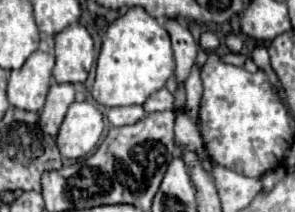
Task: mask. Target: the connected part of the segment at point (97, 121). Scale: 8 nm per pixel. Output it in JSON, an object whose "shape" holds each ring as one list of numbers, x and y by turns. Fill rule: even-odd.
{"shape":[[90,102,70,104,66,118,56,136,60,154,70,160,78,160,90,154,104,132,104,118,100,110]]}

